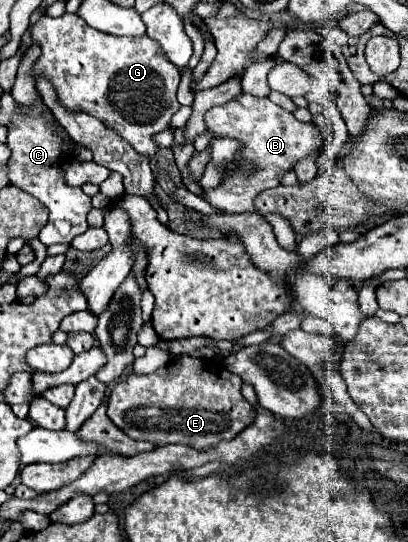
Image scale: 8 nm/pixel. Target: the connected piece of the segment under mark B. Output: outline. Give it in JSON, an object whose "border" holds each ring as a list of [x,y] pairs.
{"border":[[[240,93],[234,101],[228,101],[226,105],[218,105],[210,109],[204,117],[206,129],[212,133],[212,137],[230,137],[242,143],[242,149],[238,151],[234,167],[222,173],[222,181],[214,189],[204,189],[200,185],[202,173],[206,165],[212,161],[210,147],[204,151],[194,151],[192,159],[188,161],[188,177],[194,181],[200,189],[204,199],[218,211],[224,213],[244,213],[254,211],[254,197],[266,189],[278,187],[278,181],[294,169],[294,165],[302,159],[308,159],[314,153],[320,153],[324,149],[324,135],[322,129],[316,123],[304,123],[298,121],[290,111],[274,105],[268,97],[256,97],[250,93]]]}

